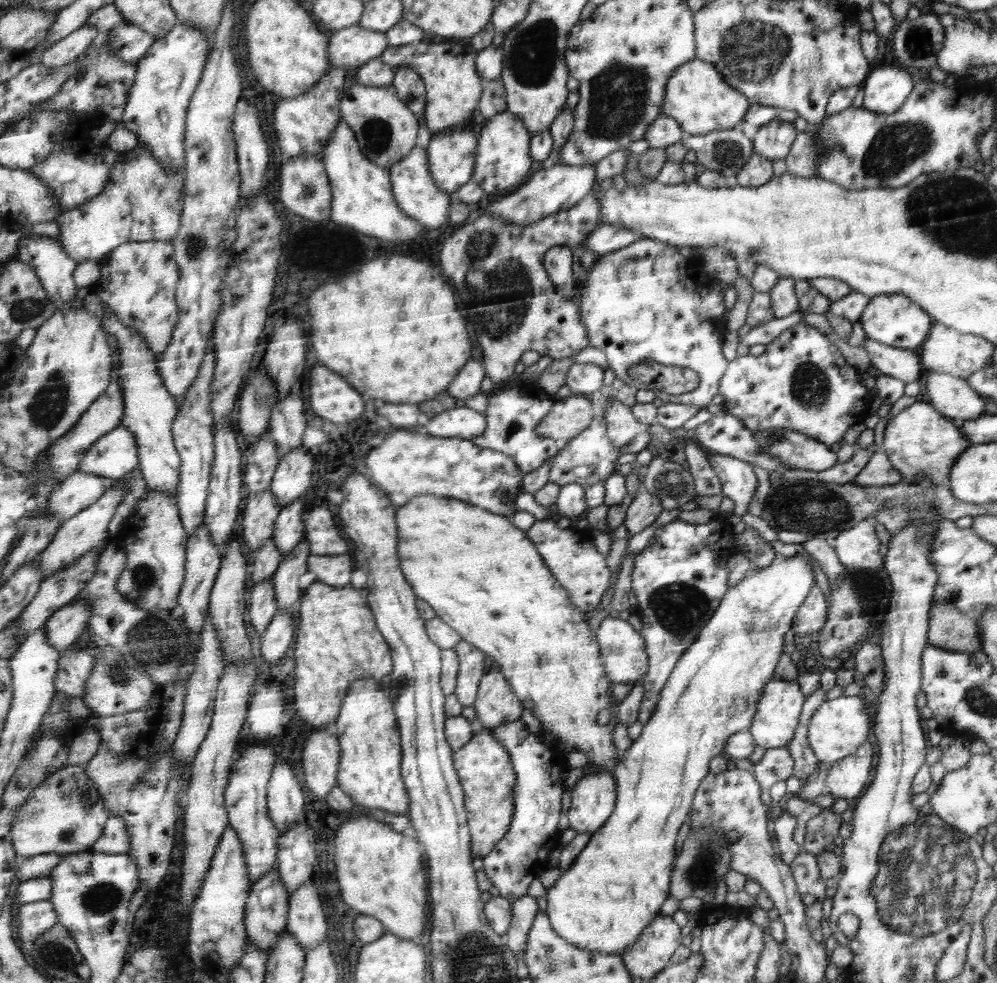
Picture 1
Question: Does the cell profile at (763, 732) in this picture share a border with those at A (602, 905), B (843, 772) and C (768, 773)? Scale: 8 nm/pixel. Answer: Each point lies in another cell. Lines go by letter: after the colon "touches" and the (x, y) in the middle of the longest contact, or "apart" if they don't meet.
A: touches (760, 699)
B: apart
C: touches (775, 747)

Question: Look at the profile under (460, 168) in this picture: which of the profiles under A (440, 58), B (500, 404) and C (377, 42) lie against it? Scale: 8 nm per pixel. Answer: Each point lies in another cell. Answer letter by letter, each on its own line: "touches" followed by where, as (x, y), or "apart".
A: touches (442, 131)
B: apart
C: apart

